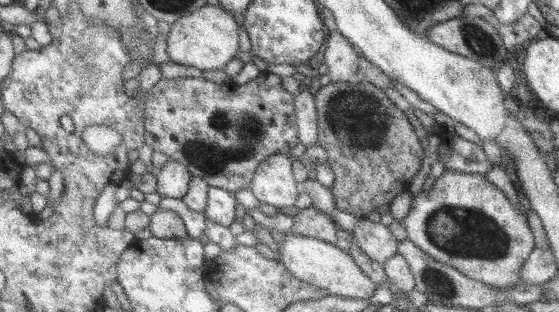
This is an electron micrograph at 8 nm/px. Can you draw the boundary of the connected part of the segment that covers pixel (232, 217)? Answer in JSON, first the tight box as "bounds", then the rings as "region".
{"bounds":[205,186,241,227],"region":[[[212,186],[209,193],[209,204],[205,211],[209,219],[230,227],[238,221],[240,209],[241,205],[234,193]]]}

